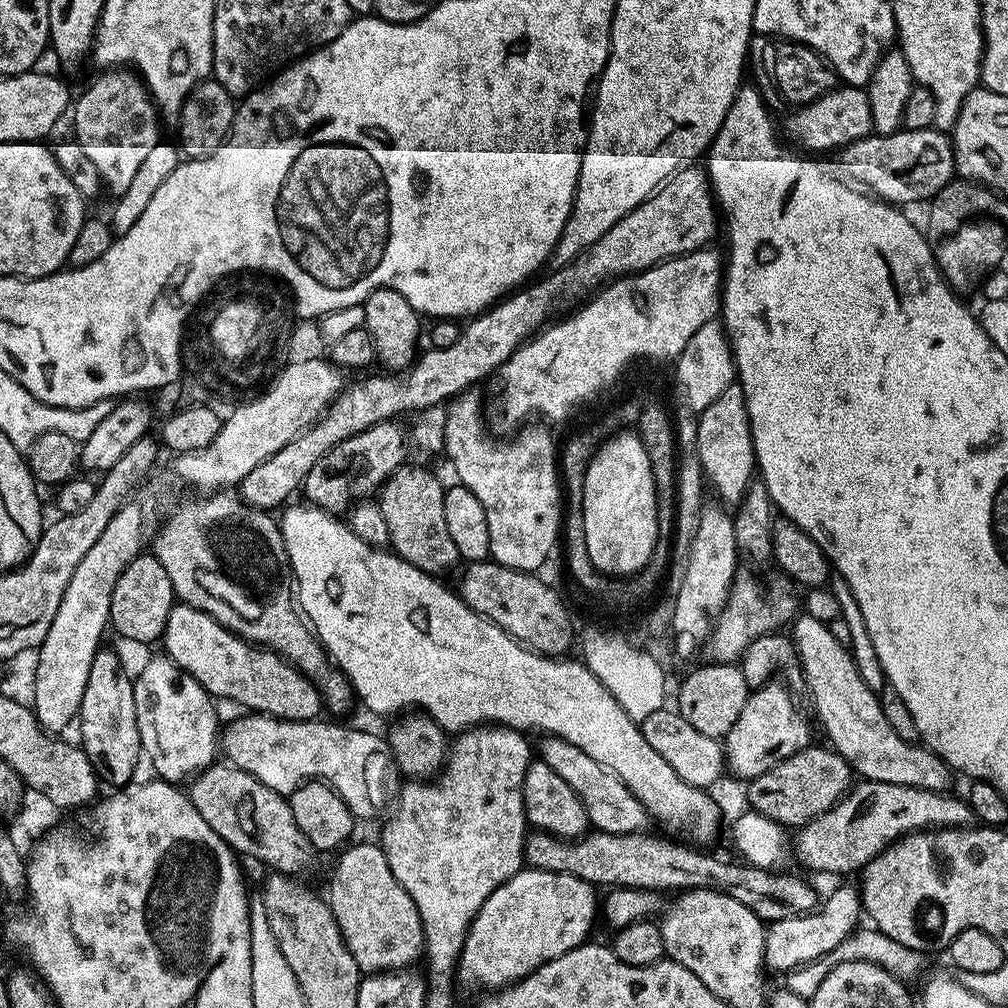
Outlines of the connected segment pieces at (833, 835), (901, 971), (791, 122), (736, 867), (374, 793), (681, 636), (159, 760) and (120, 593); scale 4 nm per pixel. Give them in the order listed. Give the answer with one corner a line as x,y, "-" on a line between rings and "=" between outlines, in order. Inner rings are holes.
861,779
853,783
848,793
830,810
799,829
794,836
794,856
812,872
833,872
844,876
847,872
859,873
878,854
909,832
923,832
933,828
966,828
973,823
972,808
967,799
952,796
948,792
931,792
925,788
902,786
890,782
=
867,926
857,927
855,932
850,933
842,943
837,946
833,952
826,954
822,958
812,960
808,964
803,964
801,968
794,968
787,973
786,988
796,995
800,995
806,1001
811,1000
812,996
818,990
818,986
822,986
822,978
826,978
826,974
838,966
842,962
870,962
882,966
882,970
886,970
894,978
905,982
911,982
916,975
924,968
925,953
915,952
912,948
902,946
902,942
894,942
894,938
890,938
885,932
876,931
875,927
=
837,87
822,98
789,111
787,116
788,121
784,124
785,130
788,131
787,139
793,145
801,144
796,146
812,154
828,154
824,152
830,151
831,148
833,150
845,148
850,142
861,140
872,132
870,98
864,88
=
532,830
527,833
524,841
524,858
529,868
541,868
551,872
569,872
593,886
608,884
617,888
638,888
645,892
665,894
671,888
687,890
690,888
709,888
715,892
726,894
734,898
734,902
742,902
746,910
750,910
756,917
765,922
790,918
794,914
811,912
817,907
816,892
800,876
787,876
784,870
769,870
756,868
753,864
735,862
727,864
708,852
699,852
691,843
674,844
670,840
663,840
660,836
651,836
651,831
631,832
630,834
612,834
599,830
589,831
579,838
561,838
550,832
=
263,714
240,715
244,716
225,732
223,729
223,755
228,755
227,763
249,772
279,796
287,798
308,781
323,780
346,802
353,817
372,820
395,801
402,787
402,773
383,735
347,728
344,722
327,724
324,718
280,720
=
715,503
703,505
698,530
690,542
690,562
687,563
686,578
678,596
672,600
674,614
670,632
672,636
676,635
676,656
680,660
690,659
699,648
701,651
705,647
706,641
712,635
716,617
726,606
732,581
738,575
733,513
723,503
=
156,654
146,670
133,679
132,689
140,746
159,779
187,781
211,766
218,756
216,708
212,705
213,697
194,677
186,674
167,654
=
151,554
135,556
122,570
118,582
114,586
114,598
110,598
110,624
117,637
133,639
134,642
155,645
164,635
164,627
168,621
170,610
174,606
172,583
166,570
162,570
162,562
158,562

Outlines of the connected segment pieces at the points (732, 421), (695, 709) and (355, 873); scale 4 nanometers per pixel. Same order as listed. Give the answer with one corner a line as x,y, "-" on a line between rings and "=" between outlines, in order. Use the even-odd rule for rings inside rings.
733,382
704,412
699,413
696,424
695,459
700,460
705,481
714,488
723,503
738,504
751,484
756,472
756,455
752,431
746,410
746,398
739,383
=
707,662
701,668
696,668
684,681
680,684
680,689
676,692
675,711
682,714
682,718
686,718
686,722
690,722
690,726
694,726
694,730
699,730
701,734
706,734
706,738
714,738
720,740
728,735
730,726
734,726
734,722
738,722
738,714
742,714
742,706
746,706
750,695
750,689
746,678
742,678
742,670
735,663
718,664
715,662
=
379,843
354,844
339,853
341,856
336,860
336,869
332,872
332,881
328,884
328,892
326,891
326,899
338,922
338,930
342,930
342,938
350,954
354,954
354,962
358,962
361,973
407,969
415,965
412,963
419,956
421,959
424,952
424,931
418,918
418,906
414,906
410,894
406,894
398,878
394,878
394,870
390,870
390,862
386,862
386,854

